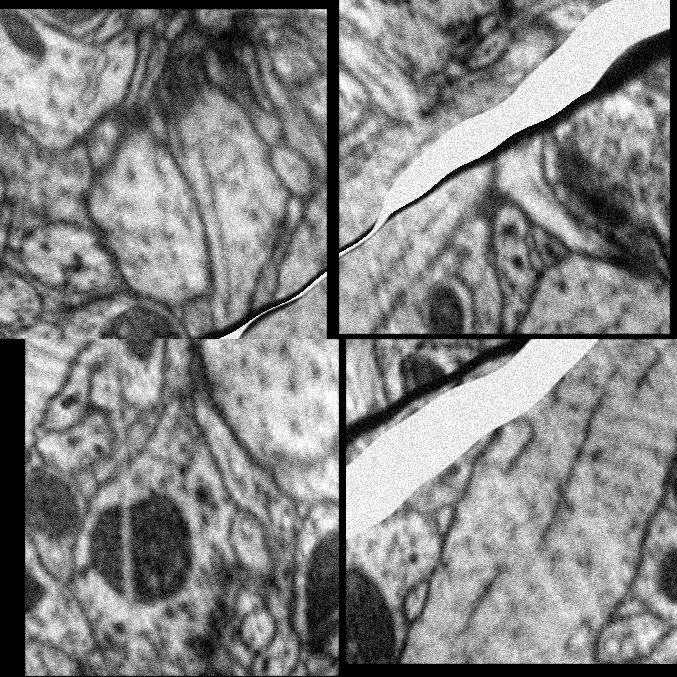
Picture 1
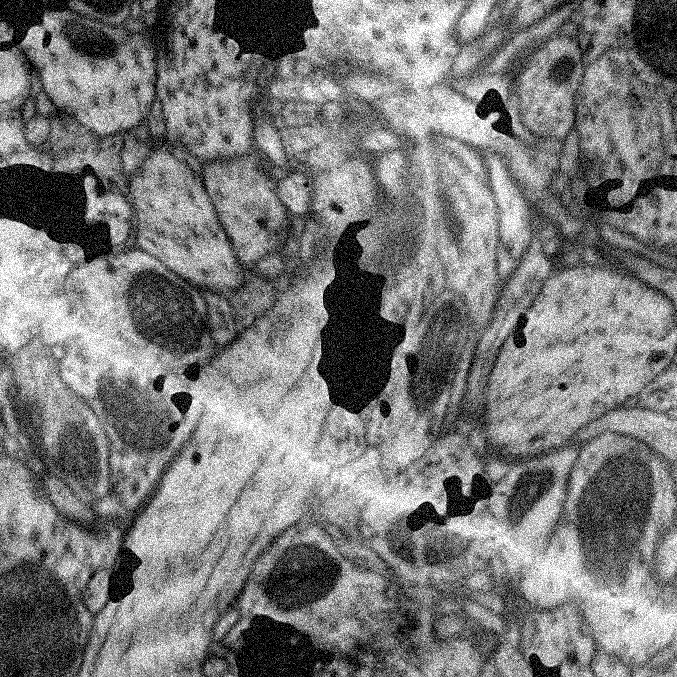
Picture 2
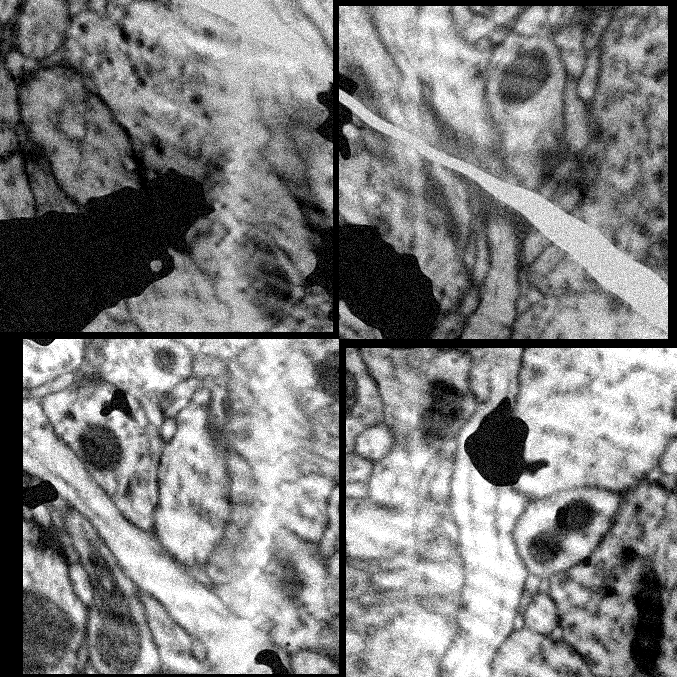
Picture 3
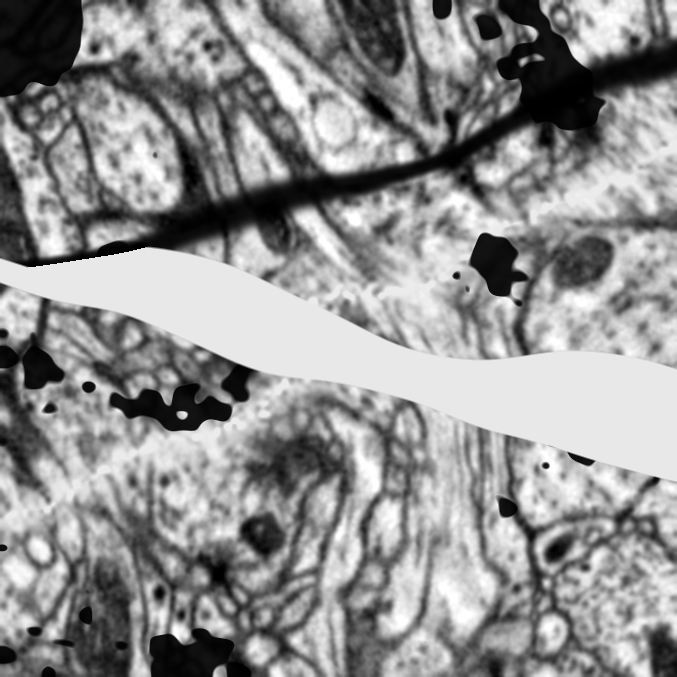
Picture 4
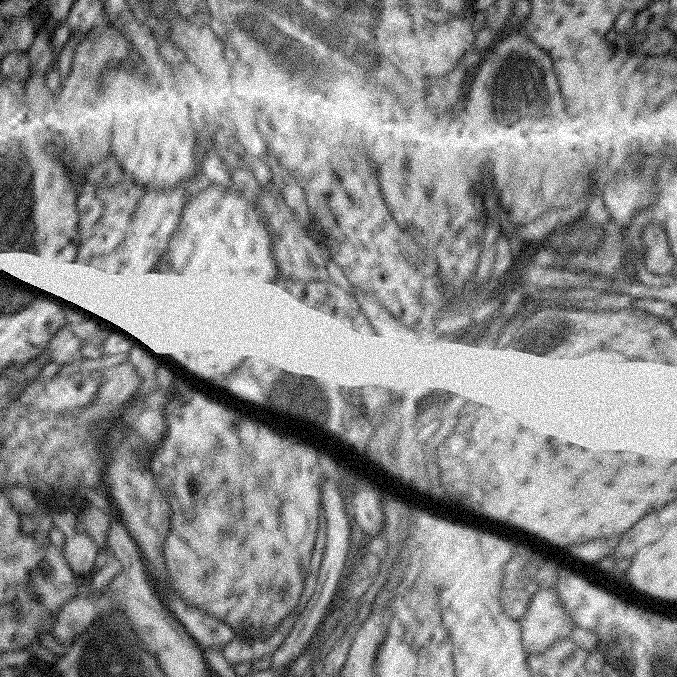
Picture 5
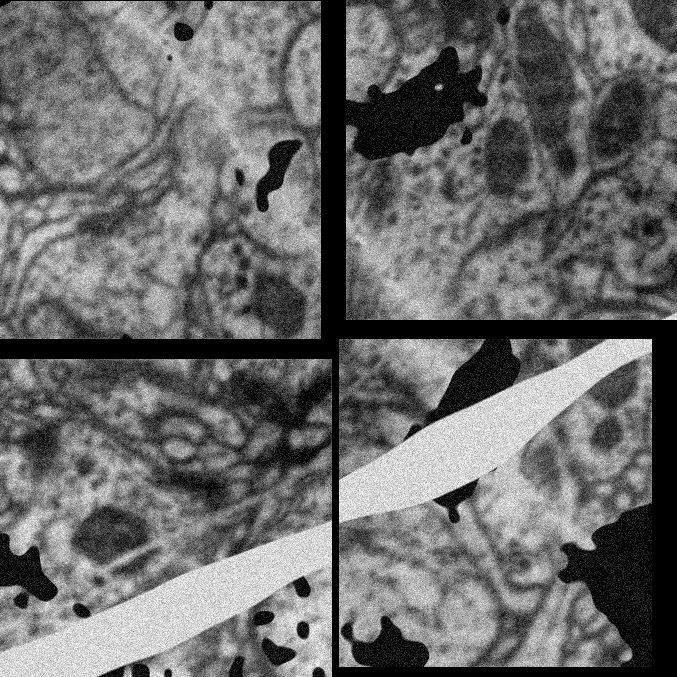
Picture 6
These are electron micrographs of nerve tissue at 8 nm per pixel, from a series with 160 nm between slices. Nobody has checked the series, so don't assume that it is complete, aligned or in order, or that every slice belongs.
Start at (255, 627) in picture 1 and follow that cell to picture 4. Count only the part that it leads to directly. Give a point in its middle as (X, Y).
(553, 636)

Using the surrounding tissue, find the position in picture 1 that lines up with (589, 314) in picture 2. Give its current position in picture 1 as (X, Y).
(593, 320)

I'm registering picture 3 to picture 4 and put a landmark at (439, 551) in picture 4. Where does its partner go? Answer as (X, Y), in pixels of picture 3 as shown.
(412, 536)

